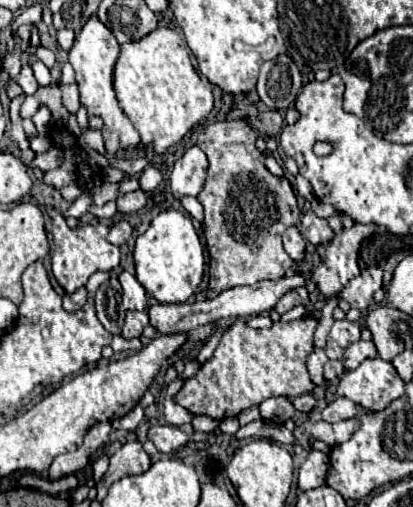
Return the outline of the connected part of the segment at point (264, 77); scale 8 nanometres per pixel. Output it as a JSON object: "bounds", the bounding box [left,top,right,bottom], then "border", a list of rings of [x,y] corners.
{"bounds":[256,55,302,113],"border":[[[278,55],[262,65],[256,89],[270,109],[284,113],[302,89],[302,75],[290,55]]]}

